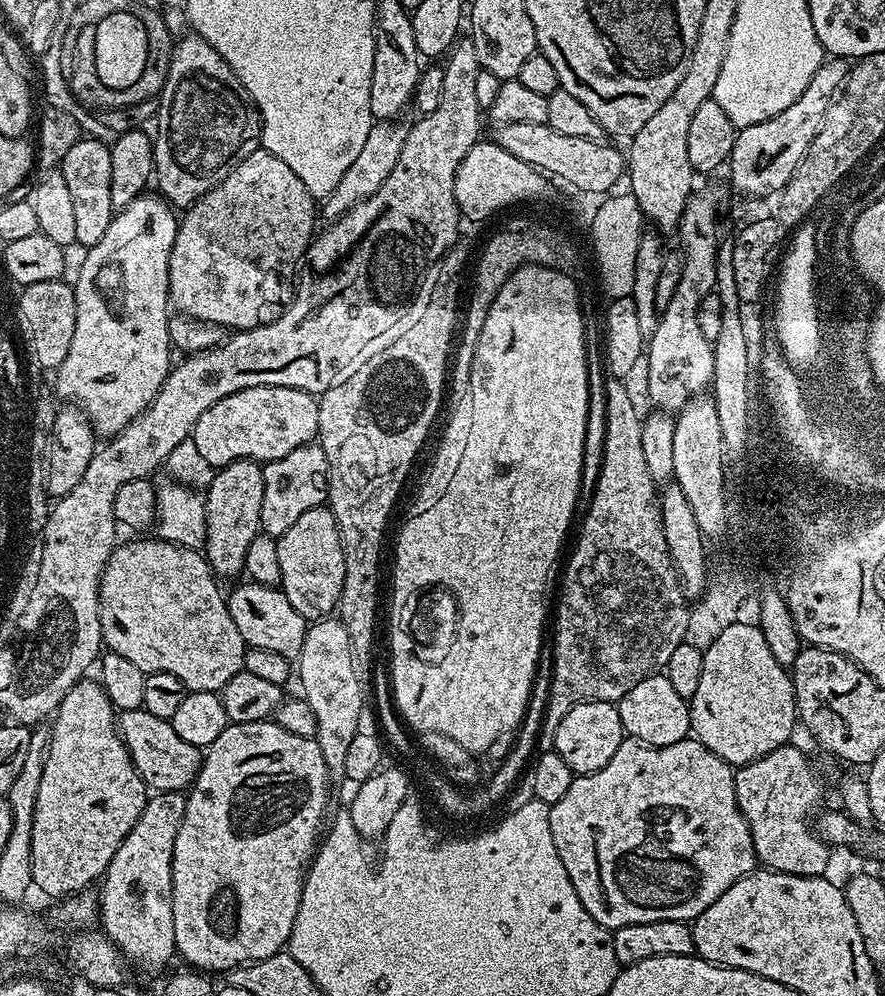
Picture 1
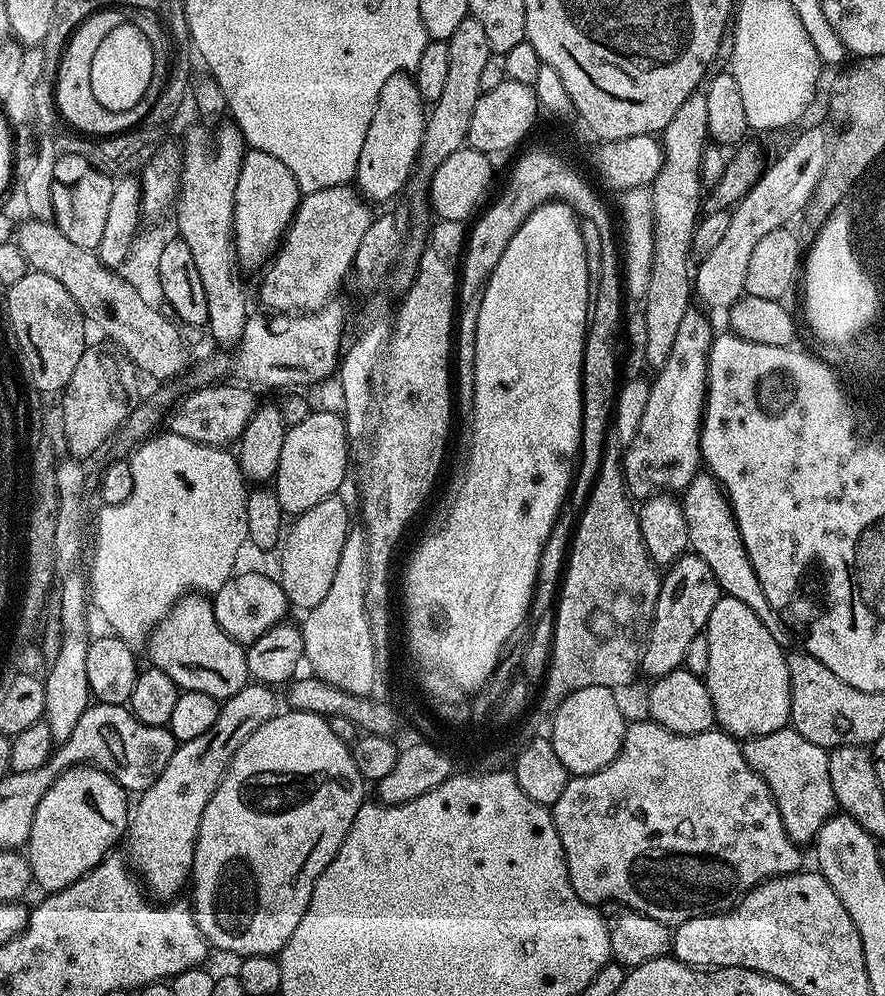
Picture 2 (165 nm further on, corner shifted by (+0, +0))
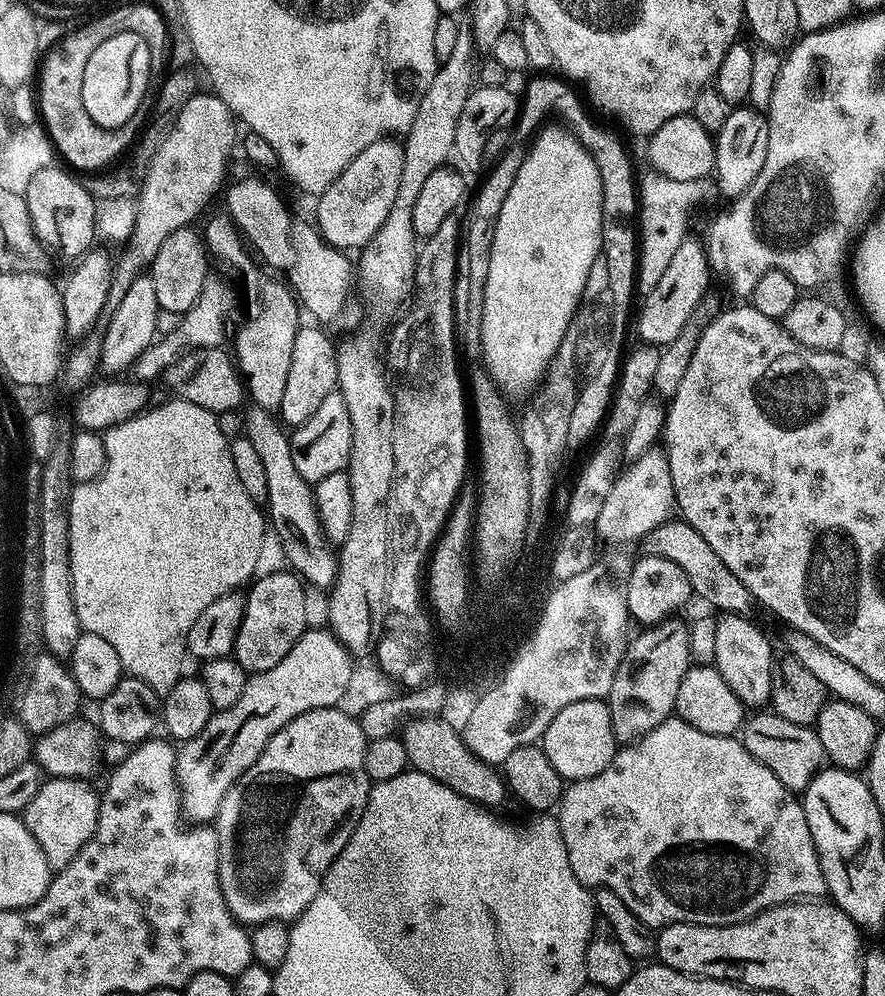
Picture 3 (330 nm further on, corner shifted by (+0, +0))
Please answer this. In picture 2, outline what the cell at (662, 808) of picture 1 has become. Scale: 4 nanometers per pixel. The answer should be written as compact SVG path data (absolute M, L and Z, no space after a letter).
M643 718L637 724L629 723L624 730L624 741L620 753L602 770L585 776L572 776L566 790L562 790L558 802L550 806L552 821L558 830L558 838L562 842L562 850L566 854L566 866L570 874L570 886L574 886L574 894L582 898L582 902L593 906L606 904L625 904L634 911L646 914L658 922L675 926L695 916L706 916L709 913L726 912L736 907L740 899L757 888L758 885L774 876L791 876L801 871L801 849L793 844L786 834L786 826L782 826L782 814L778 814L778 806L766 786L766 782L746 762L741 741L729 736L723 730L709 730L698 734L678 734L666 730L650 718Z

